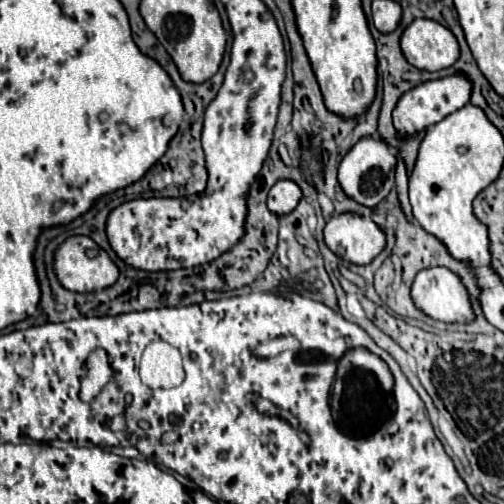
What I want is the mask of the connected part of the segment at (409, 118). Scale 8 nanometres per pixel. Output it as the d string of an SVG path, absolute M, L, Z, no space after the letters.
M455 72L453 76L445 76L445 78L439 78L439 80L423 82L423 84L419 84L417 88L405 92L405 94L401 96L401 100L397 102L397 108L393 110L393 122L395 122L395 128L397 128L399 136L421 132L421 130L429 128L431 124L441 122L441 120L443 120L445 116L449 116L451 112L461 110L461 108L469 102L471 90L473 90L473 84L471 84L471 80L467 78L467 74Z

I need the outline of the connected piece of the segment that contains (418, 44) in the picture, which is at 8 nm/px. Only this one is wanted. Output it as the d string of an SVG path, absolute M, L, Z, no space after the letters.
M417 18L401 36L401 50L407 62L419 70L443 70L457 62L457 38L435 20Z

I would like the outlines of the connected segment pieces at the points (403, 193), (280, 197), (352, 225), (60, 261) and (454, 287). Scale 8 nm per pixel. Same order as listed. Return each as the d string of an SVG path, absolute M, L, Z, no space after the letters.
M399 160L399 166L397 166L397 192L399 192L399 200L401 200L401 206L403 206L403 212L405 212L407 220L413 222L411 206L407 202L407 174L405 174L405 164L401 160Z
M277 180L269 190L267 206L271 212L283 216L289 214L301 200L301 188L293 180Z
M355 212L331 216L325 224L325 244L351 264L371 264L385 250L385 232L371 218Z
M71 236L59 246L59 250L55 254L55 272L57 272L57 278L63 284L63 288L67 288L71 292L105 290L105 288L113 286L119 278L119 268L109 258L109 254L87 236Z
M447 268L421 270L413 282L415 306L441 322L471 322L473 310L465 286Z

